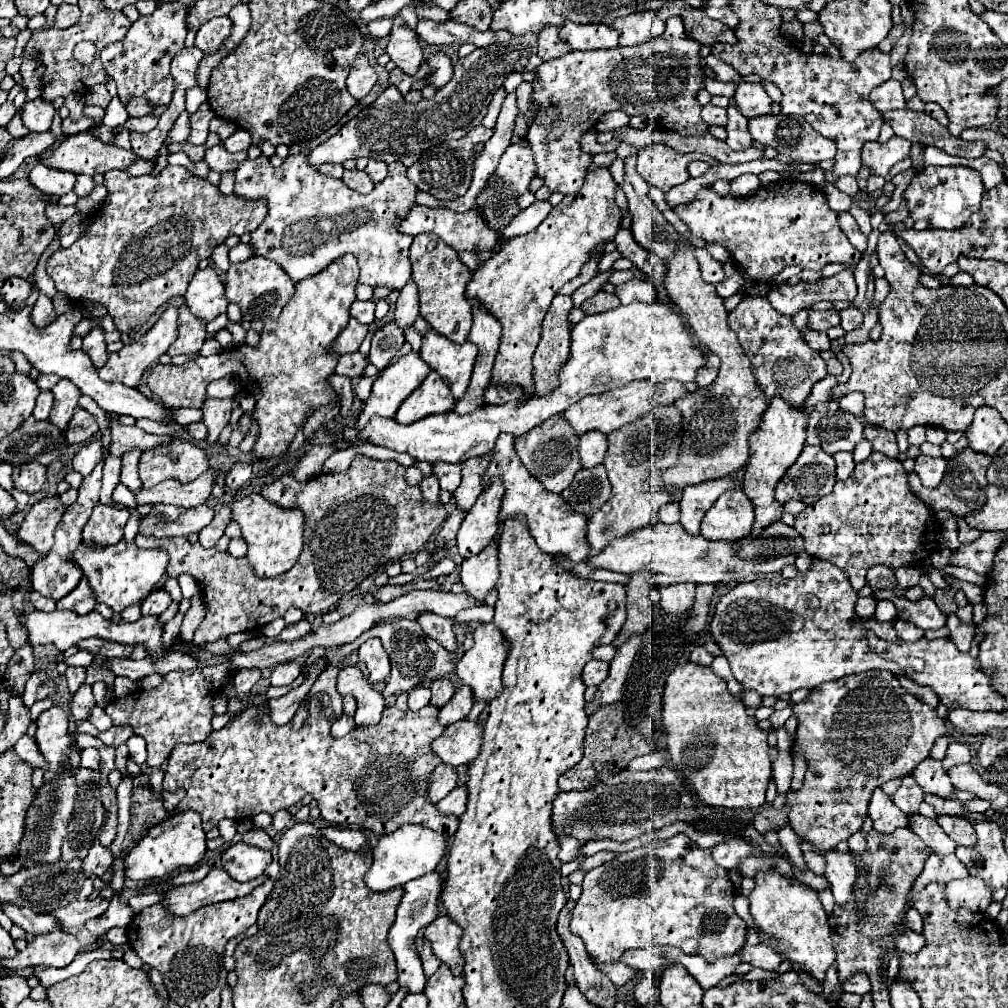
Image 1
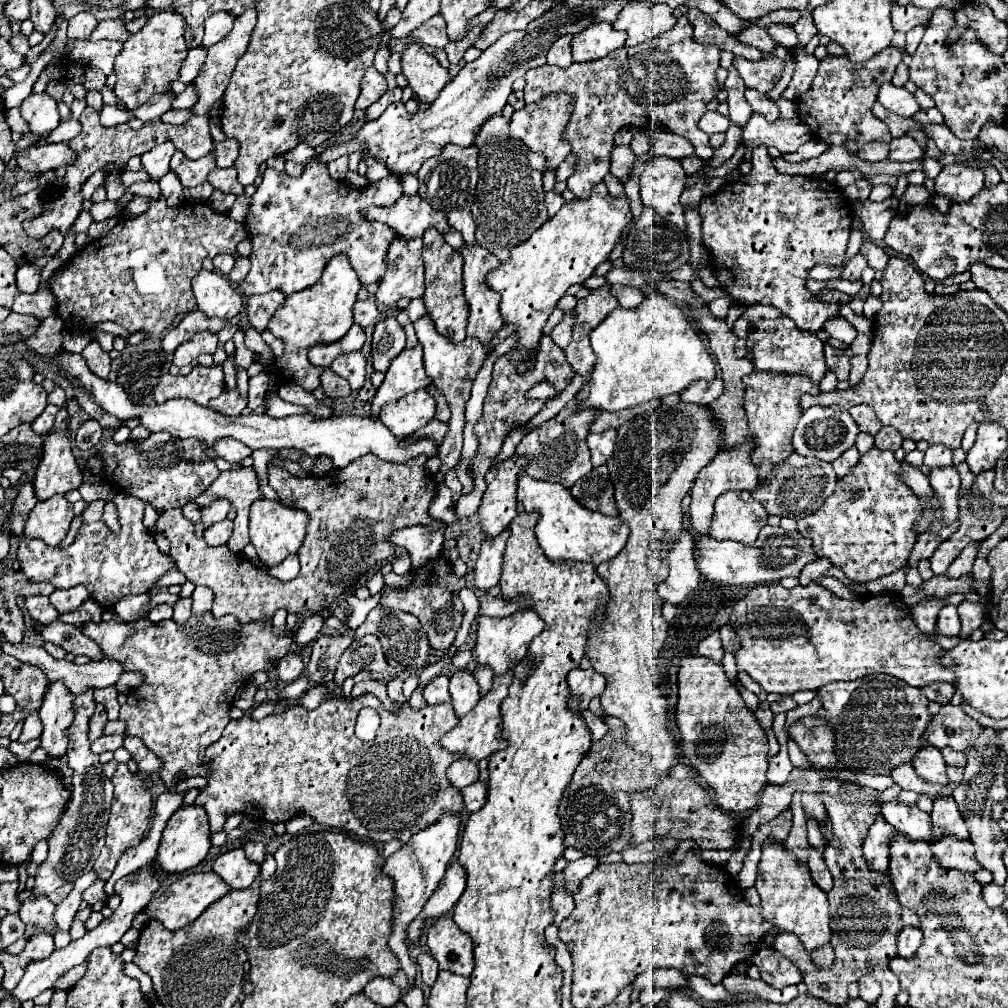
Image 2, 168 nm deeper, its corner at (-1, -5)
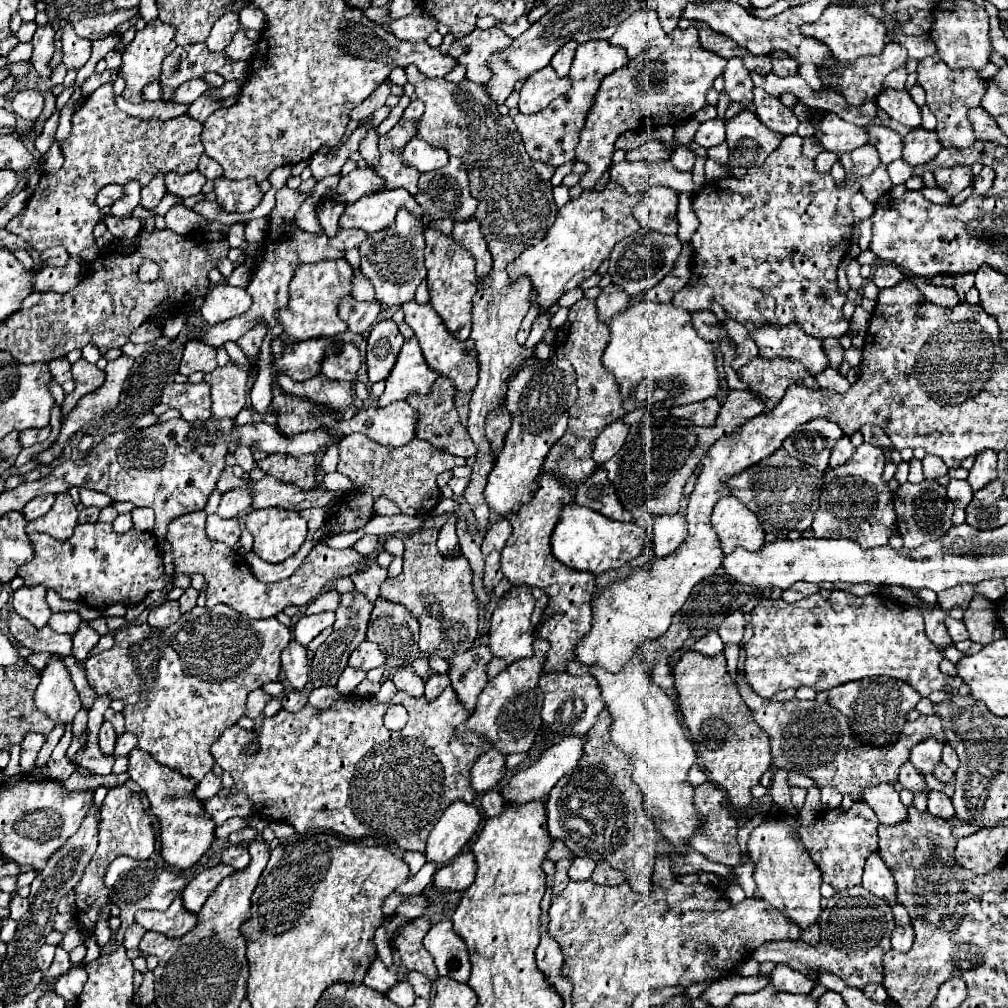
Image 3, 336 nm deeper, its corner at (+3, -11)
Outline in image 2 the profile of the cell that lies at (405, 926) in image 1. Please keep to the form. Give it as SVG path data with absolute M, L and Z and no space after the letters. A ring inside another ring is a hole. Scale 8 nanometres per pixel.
M459 862L449 864L441 884L437 886L437 892L433 892L431 900L423 906L423 912L409 924L407 942L417 940L421 936L423 924L431 924L433 920L437 920L437 916L443 916L445 912L449 912L455 906L455 902L461 898L465 886L467 886L465 868L461 868Z

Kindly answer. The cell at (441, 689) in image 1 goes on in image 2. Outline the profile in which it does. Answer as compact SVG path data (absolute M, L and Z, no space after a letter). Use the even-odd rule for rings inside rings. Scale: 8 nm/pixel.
M437 676L433 682L429 682L423 690L423 698L429 706L443 704L443 702L451 700L451 696L449 696L449 678L447 676Z

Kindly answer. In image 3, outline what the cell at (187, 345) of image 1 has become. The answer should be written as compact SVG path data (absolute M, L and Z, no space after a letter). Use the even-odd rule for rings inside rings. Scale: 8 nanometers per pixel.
M189 340L185 344L181 366L179 366L181 374L189 376L189 374L193 374L197 370L213 372L215 368L217 368L217 362L215 362L215 348L213 346L197 342L197 340Z

